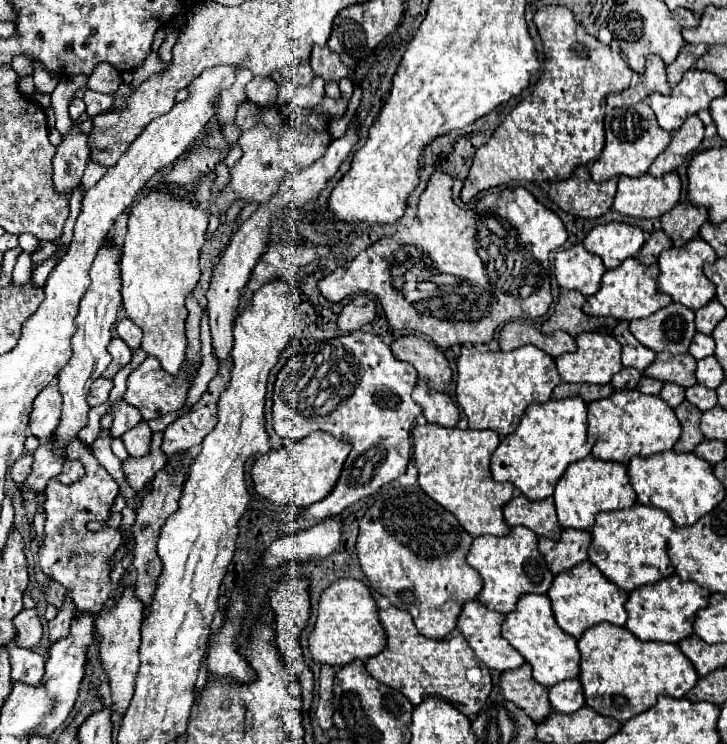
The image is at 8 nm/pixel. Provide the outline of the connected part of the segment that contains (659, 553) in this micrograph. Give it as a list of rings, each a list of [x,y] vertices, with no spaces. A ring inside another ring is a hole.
[[[635,503],[629,509],[599,513],[591,529],[593,541],[589,547],[589,559],[599,571],[625,591],[657,583],[673,575],[673,563],[667,555],[667,537],[673,531],[673,521],[657,507]]]

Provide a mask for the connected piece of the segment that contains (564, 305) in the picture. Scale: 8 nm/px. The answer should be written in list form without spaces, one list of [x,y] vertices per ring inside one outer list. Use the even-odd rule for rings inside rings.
[[[565,291],[559,297],[559,303],[555,305],[555,313],[543,323],[543,333],[553,333],[557,329],[567,331],[569,335],[577,337],[587,331],[597,333],[611,333],[615,325],[619,323],[613,317],[589,317],[581,311],[585,303],[585,297],[579,291]]]

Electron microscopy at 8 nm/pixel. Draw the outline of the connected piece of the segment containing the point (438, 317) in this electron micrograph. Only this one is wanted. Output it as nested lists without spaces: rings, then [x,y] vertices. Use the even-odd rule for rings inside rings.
[[[435,173],[421,195],[419,215],[413,225],[399,229],[391,237],[383,237],[353,261],[335,269],[319,281],[325,299],[337,303],[351,293],[371,293],[379,299],[387,323],[393,329],[409,329],[427,335],[437,347],[489,343],[499,327],[515,319],[535,319],[549,311],[551,273],[549,253],[567,241],[567,231],[561,219],[543,207],[523,189],[501,189],[485,195],[473,209],[461,209],[451,199],[451,177]]]

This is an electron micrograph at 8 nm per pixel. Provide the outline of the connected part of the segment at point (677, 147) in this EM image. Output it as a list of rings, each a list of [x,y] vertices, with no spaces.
[[[697,115],[689,117],[679,131],[673,133],[671,145],[653,161],[649,173],[661,177],[669,171],[675,171],[703,141],[703,123]]]

